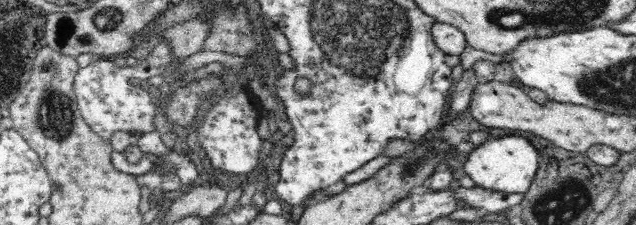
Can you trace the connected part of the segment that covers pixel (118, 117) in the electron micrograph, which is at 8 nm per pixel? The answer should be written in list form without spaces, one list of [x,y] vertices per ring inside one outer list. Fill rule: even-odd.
[[[161,40],[153,44],[150,53],[146,54],[140,64],[133,67],[121,67],[109,59],[93,58],[89,65],[77,71],[74,77],[74,93],[80,113],[91,129],[108,142],[111,135],[118,130],[139,131],[142,134],[155,130],[154,117],[159,108],[153,105],[153,97],[148,88],[135,87],[129,81],[131,77],[147,81],[153,76],[165,73],[169,66],[166,65],[169,50],[168,45]]]

